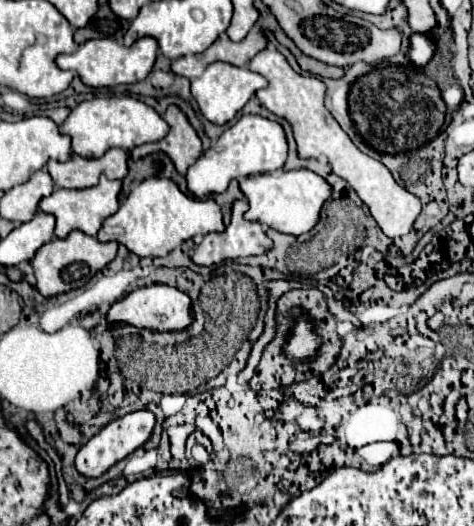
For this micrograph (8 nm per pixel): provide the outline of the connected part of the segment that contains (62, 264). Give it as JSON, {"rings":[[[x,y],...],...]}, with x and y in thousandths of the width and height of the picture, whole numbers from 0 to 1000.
{"rings":[[[169,437],[148,441],[143,452],[135,456],[114,452],[97,468],[89,468],[68,494],[68,510],[76,521],[76,548],[93,567],[173,548],[207,513],[215,513],[245,490],[245,479],[249,460],[211,460],[207,452],[173,445]]]}

